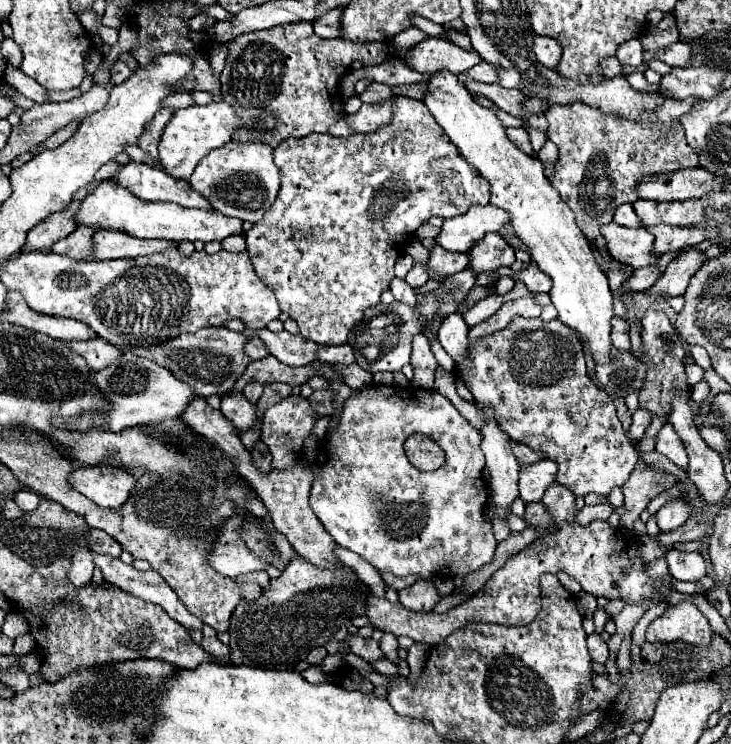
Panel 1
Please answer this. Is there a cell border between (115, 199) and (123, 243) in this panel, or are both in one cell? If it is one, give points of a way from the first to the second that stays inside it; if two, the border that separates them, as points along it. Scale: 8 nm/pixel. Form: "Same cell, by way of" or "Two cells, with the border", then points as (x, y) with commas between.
Two cells, with the border (98, 230), (105, 229), (121, 231), (126, 232), (127, 234), (132, 234), (134, 237), (137, 238), (163, 239), (178, 243)

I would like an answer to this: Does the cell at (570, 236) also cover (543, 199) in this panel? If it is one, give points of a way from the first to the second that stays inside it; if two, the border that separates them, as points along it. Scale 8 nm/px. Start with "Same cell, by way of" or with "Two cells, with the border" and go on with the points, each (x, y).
Same cell, by way of (550, 220)

